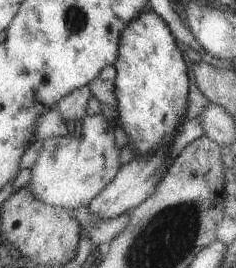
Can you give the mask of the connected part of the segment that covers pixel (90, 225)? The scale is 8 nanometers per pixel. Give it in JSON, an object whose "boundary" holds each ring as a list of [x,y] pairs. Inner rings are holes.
{"boundary":[[[87,206],[76,208],[71,213],[77,219],[82,235],[87,235],[92,245],[101,249],[107,247],[129,220],[129,212],[107,220],[100,220],[87,210]]]}

